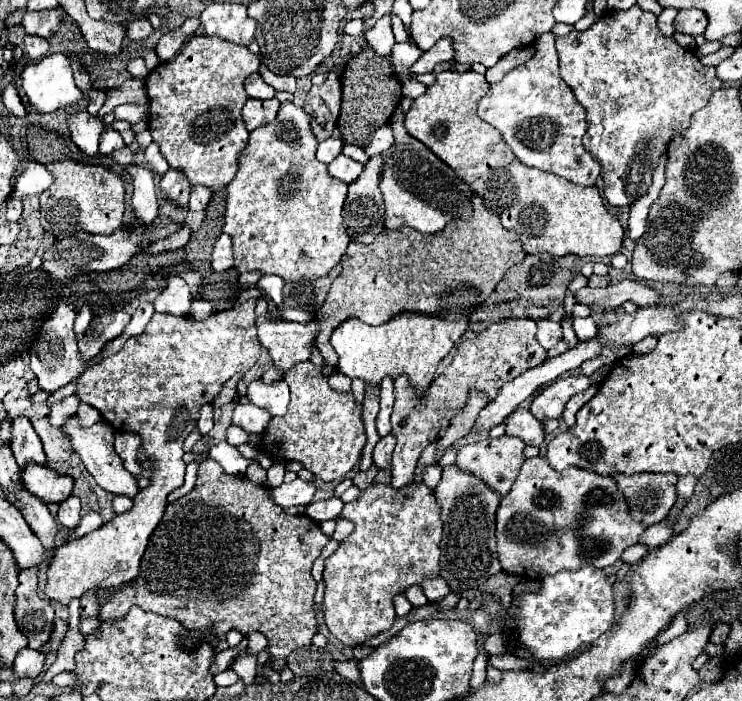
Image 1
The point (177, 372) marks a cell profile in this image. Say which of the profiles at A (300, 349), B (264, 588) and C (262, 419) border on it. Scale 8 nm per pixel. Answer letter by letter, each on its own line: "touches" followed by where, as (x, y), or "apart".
A: touches (258, 337)
B: touches (144, 551)
C: apart

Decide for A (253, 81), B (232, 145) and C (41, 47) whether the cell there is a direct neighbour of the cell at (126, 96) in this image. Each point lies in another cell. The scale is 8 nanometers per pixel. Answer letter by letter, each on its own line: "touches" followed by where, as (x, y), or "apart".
A: apart
B: touches (147, 92)
C: apart

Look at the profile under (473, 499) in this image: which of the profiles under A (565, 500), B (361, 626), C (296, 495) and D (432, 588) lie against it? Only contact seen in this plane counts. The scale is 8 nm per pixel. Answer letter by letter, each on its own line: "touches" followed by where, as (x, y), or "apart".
A: touches (495, 535)
B: touches (441, 531)
C: apart
D: touches (446, 582)

